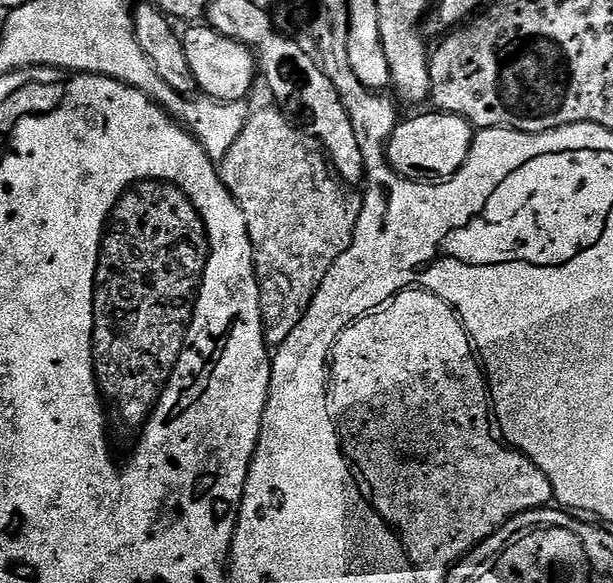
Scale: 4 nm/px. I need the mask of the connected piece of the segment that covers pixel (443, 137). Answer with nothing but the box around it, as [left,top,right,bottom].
[387,110,473,182]

